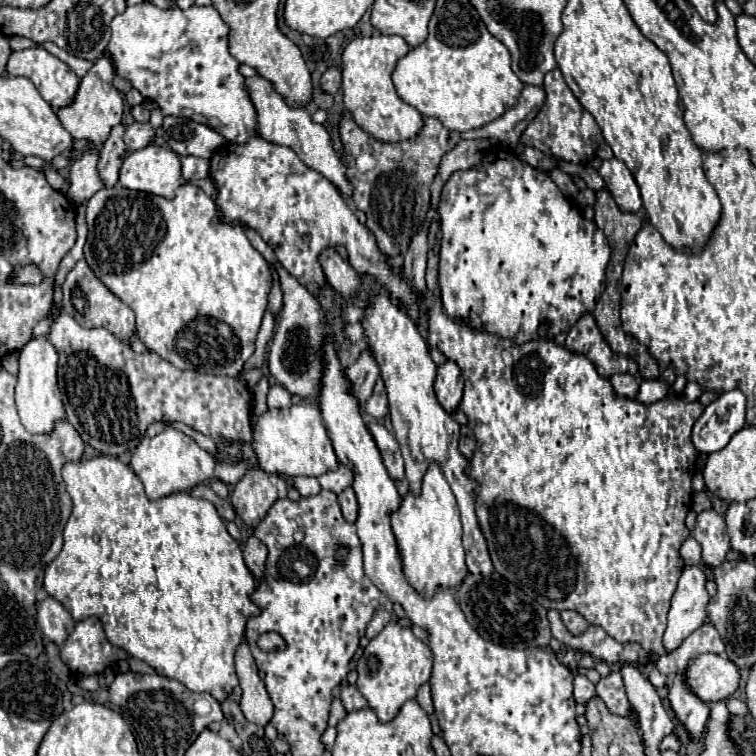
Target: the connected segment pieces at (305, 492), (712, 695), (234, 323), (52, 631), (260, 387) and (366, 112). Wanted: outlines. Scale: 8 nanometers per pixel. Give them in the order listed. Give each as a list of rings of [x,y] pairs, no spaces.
[[[294,478],[294,488],[304,496],[316,496],[320,492],[320,484],[316,478]]]
[[[702,654],[688,666],[688,684],[704,702],[720,702],[738,690],[740,668],[724,656]]]
[[[120,184],[112,188],[102,188],[98,190],[86,204],[86,222],[88,222],[88,240],[84,246],[84,260],[88,262],[90,270],[100,278],[100,282],[116,294],[128,308],[134,310],[136,314],[136,334],[138,338],[146,344],[150,352],[156,352],[160,358],[172,362],[172,366],[180,370],[196,370],[202,374],[216,374],[216,376],[240,376],[246,360],[254,354],[254,342],[256,334],[260,330],[260,322],[264,316],[264,310],[268,306],[268,292],[272,286],[272,276],[266,260],[262,254],[250,244],[246,238],[244,230],[238,226],[228,226],[228,224],[212,224],[212,218],[216,216],[216,204],[210,196],[204,194],[202,188],[192,186],[192,184],[182,184],[176,190],[174,198],[162,198],[162,196],[152,196],[146,192],[134,192],[128,188],[122,188]]]
[[[48,596],[36,604],[36,624],[48,640],[52,640],[56,646],[62,646],[66,636],[74,630],[76,622],[58,600]]]
[[[264,376],[254,388],[252,388],[252,392],[254,392],[254,420],[256,420],[256,416],[260,416],[262,412],[266,412],[266,394],[268,394],[268,390],[270,390],[270,384],[268,384],[268,378]]]
[[[374,34],[370,38],[354,38],[342,52],[342,94],[344,106],[356,124],[382,142],[402,142],[414,138],[422,128],[422,114],[406,104],[390,80],[396,62],[408,52],[402,36]]]

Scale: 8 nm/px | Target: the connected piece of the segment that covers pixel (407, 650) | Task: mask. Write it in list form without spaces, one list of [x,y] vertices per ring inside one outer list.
[[[392,620],[384,630],[370,640],[370,644],[364,648],[364,654],[358,662],[358,690],[366,696],[368,706],[376,712],[378,720],[388,722],[392,720],[400,706],[414,698],[420,684],[426,684],[432,674],[432,652],[426,642],[418,640],[410,628],[400,626],[396,620]]]

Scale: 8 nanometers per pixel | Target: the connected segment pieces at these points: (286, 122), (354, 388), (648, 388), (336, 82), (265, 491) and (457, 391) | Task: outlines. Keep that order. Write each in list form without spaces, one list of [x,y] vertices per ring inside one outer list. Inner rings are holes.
[[[254,76],[254,78],[246,78],[246,86],[250,90],[250,98],[256,106],[258,112],[258,132],[264,140],[270,140],[274,144],[280,146],[288,146],[292,148],[298,158],[312,170],[316,170],[318,174],[322,174],[326,180],[330,180],[334,186],[338,186],[340,194],[350,198],[354,194],[354,186],[346,176],[346,166],[342,164],[342,160],[336,156],[336,150],[330,142],[330,136],[326,132],[326,128],[322,124],[312,122],[308,110],[304,106],[292,108],[276,90],[274,86],[262,78],[262,76]]]
[[[368,350],[360,354],[356,364],[346,368],[346,380],[350,382],[350,392],[358,400],[360,406],[364,406],[364,402],[370,398],[378,376],[380,376],[378,364]]]
[[[644,380],[644,382],[640,384],[640,392],[638,392],[636,400],[642,400],[642,404],[654,404],[654,402],[666,398],[668,388],[670,388],[670,386],[666,386],[666,384],[660,382],[660,380]]]
[[[328,68],[320,78],[320,88],[326,94],[336,94],[336,90],[340,88],[340,70],[338,68]]]
[[[248,468],[248,472],[244,474],[244,478],[234,486],[230,498],[232,498],[232,504],[234,504],[236,514],[244,520],[244,524],[250,526],[250,528],[256,528],[258,522],[266,516],[268,508],[270,508],[276,500],[286,498],[286,494],[288,494],[288,484],[286,484],[286,480],[284,480],[282,476],[266,474],[266,472],[262,472],[260,468]]]
[[[448,360],[446,364],[438,366],[438,378],[436,378],[434,390],[436,390],[438,402],[448,414],[452,414],[460,406],[460,400],[464,394],[464,378],[460,368],[454,362]]]

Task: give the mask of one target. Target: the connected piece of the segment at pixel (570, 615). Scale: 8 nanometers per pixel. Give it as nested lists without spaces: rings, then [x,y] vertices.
[[[566,610],[566,612],[560,612],[562,616],[562,622],[566,624],[566,628],[574,634],[574,636],[580,636],[588,630],[588,622],[584,620],[584,616],[580,616],[578,612],[572,612],[572,610]]]

